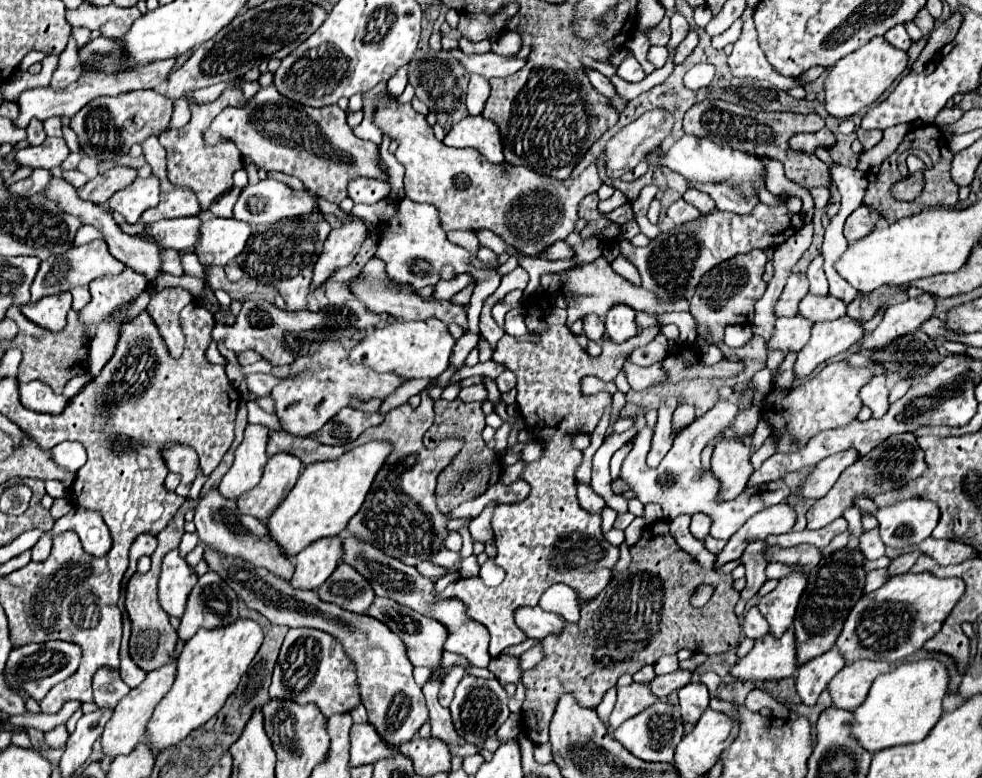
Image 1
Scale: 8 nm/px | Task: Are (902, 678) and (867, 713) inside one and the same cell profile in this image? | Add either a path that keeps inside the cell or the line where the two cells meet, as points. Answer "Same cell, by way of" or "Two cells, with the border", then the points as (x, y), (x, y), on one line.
Same cell, by way of (882, 693)

